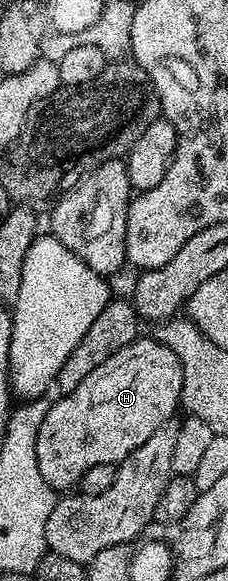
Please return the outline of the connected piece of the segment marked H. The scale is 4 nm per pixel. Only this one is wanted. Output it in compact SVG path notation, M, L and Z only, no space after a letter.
M140 337L133 344L119 349L98 365L73 392L56 397L49 412L45 412L45 421L37 434L37 468L45 476L56 492L67 492L78 487L81 476L97 464L115 466L125 461L153 432L160 430L167 422L176 417L175 409L180 409L183 397L183 369L181 360L164 342L156 342L154 337Z

